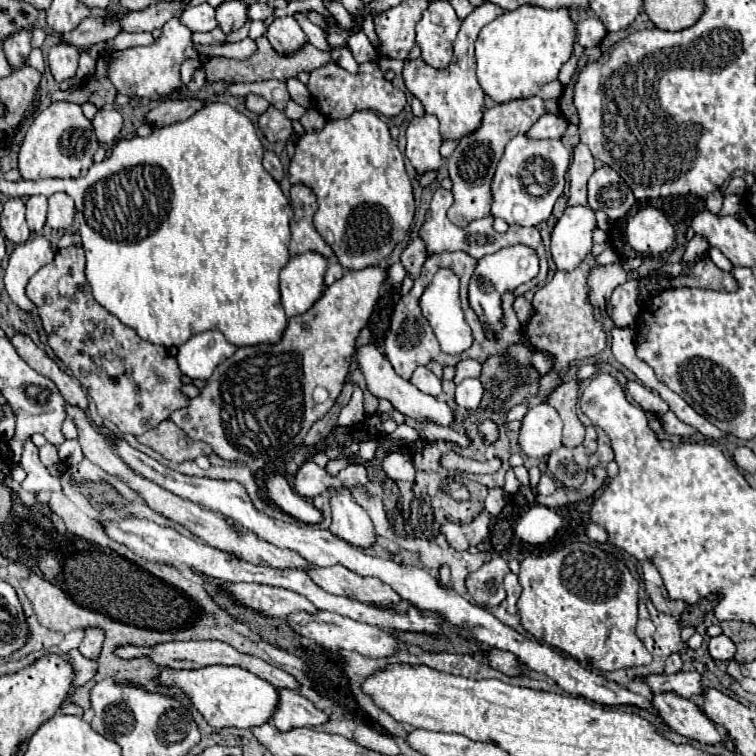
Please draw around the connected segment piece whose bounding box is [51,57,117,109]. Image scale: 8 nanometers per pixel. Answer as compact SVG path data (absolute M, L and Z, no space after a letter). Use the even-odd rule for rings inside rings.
M101 57L97 61L97 71L91 79L87 79L83 83L83 87L79 91L73 91L73 93L67 93L67 91L55 91L51 95L53 101L57 99L65 99L65 101L73 101L73 103L85 103L85 101L91 101L95 103L99 109L105 107L105 105L113 105L113 99L117 95L113 83L107 79L105 75L105 69L107 69L107 57Z

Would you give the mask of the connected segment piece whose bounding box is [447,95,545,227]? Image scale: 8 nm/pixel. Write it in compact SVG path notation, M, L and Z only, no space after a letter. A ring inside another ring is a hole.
M537 95L535 97L527 97L527 99L507 101L507 103L491 107L491 109L485 109L481 127L473 135L463 137L459 141L457 149L449 157L449 177L453 179L453 189L451 191L455 195L455 203L449 209L447 217L455 225L465 227L469 221L489 215L489 203L491 203L489 183L493 179L495 165L501 159L505 145L515 135L525 133L543 113L545 113L545 105L543 105L543 99L537 97Z

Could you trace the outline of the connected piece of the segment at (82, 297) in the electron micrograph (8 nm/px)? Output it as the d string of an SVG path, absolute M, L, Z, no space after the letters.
M81 245L59 249L55 259L29 279L27 297L37 307L49 347L87 389L87 395L97 405L97 413L121 433L143 435L169 419L173 411L189 405L189 397L181 391L181 371L175 357L163 345L141 343L141 337L131 327L125 327L93 299L85 279Z

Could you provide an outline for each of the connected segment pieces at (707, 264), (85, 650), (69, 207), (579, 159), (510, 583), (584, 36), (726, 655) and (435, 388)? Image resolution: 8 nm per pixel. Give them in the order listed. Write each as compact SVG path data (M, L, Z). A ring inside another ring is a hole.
M709 257L699 259L689 273L683 273L679 277L671 279L671 287L709 287L717 291L733 291L737 289L735 279L715 267L715 263Z
M89 627L89 629L83 629L83 633L85 633L85 637L79 645L79 651L81 651L83 657L93 659L93 657L97 657L97 633L99 633L99 629Z
M53 193L49 197L47 225L51 229L69 229L75 215L75 203L67 193Z
M579 143L573 149L573 161L569 167L569 203L567 205L587 205L587 181L595 171L595 159L587 145Z
M509 573L505 577L505 591L507 591L507 599L505 599L507 601L507 611L517 613L515 603L519 599L519 595L521 595L521 585L519 585L519 579L517 579L515 573Z
M597 17L577 23L577 37L583 47L599 45L605 39L605 35L607 35L607 29L605 29L605 25L601 25L601 21Z
M723 633L709 639L709 655L715 661L729 661L729 659L733 659L735 649L737 649L735 643L727 635L723 635Z
M419 365L419 367L413 371L411 383L413 383L419 391L423 391L423 393L427 393L427 395L437 397L437 395L441 393L441 379L435 377L425 365Z

